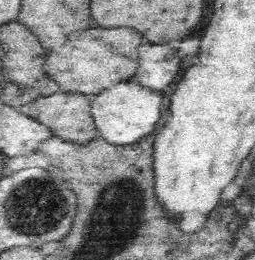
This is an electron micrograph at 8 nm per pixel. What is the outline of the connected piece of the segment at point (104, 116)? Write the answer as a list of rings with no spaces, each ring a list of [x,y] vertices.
[[[136,83],[112,85],[110,89],[102,91],[92,101],[92,115],[96,119],[98,131],[104,135],[104,139],[108,143],[114,143],[115,146],[136,143],[146,137],[148,133],[152,133],[156,125],[162,125],[161,113],[162,95],[158,95],[156,91],[150,91],[142,85],[136,85]]]

